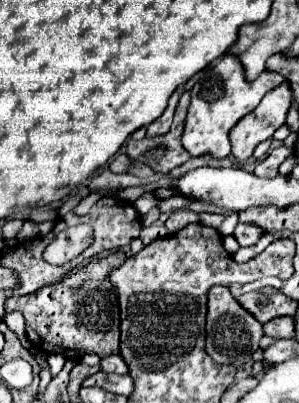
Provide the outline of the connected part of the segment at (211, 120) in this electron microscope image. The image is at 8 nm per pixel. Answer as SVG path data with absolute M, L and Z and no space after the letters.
M225 54L221 60L217 60L211 70L205 68L199 72L199 78L195 86L191 88L191 106L185 120L185 132L183 132L183 146L189 148L191 156L201 156L205 152L213 154L213 158L223 158L231 154L229 144L229 132L231 128L249 112L257 108L261 98L283 82L283 76L279 72L265 70L259 74L257 80L249 82L243 74L243 64L235 54Z

